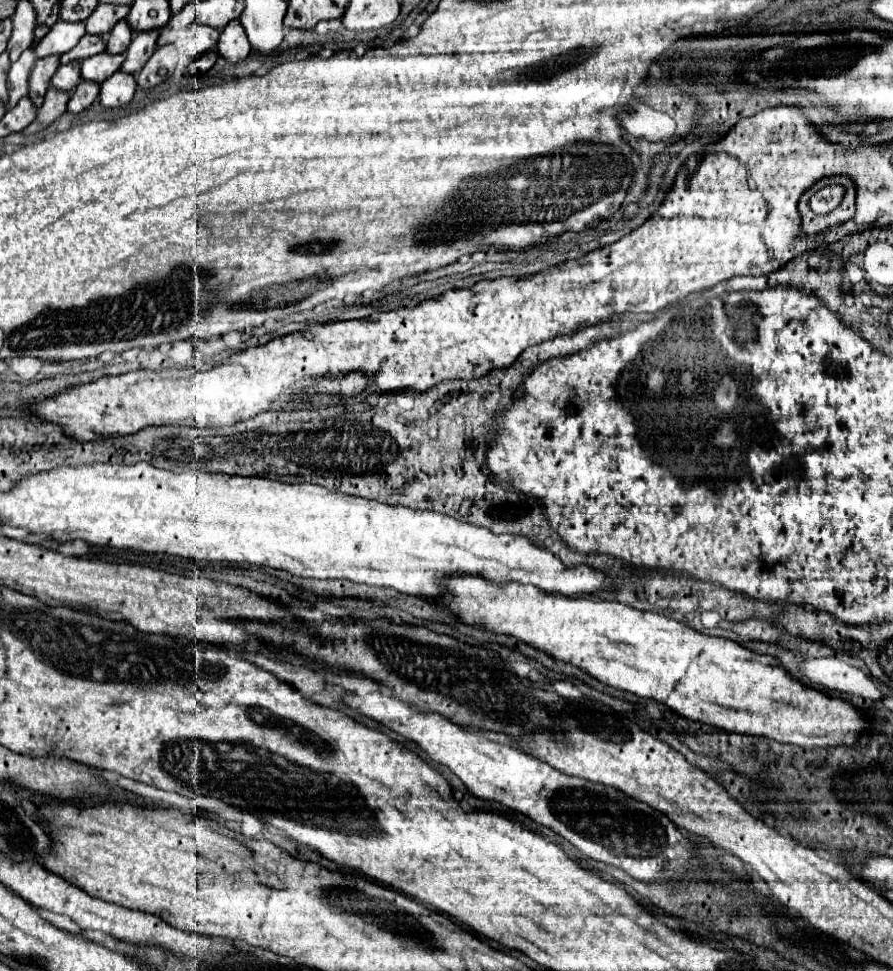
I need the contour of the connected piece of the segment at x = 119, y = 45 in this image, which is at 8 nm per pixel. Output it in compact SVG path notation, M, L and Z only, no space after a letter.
M119 21L113 31L109 33L109 39L107 39L107 53L115 55L115 53L123 53L129 43L131 43L131 37L133 37L133 31L129 29L129 25L125 25L125 21Z

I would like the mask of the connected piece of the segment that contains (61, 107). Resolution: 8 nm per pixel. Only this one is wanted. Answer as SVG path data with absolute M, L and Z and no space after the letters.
M49 87L47 95L45 95L45 101L43 101L41 109L37 111L35 120L22 133L31 135L45 129L45 127L49 127L57 117L61 117L65 113L67 101L69 101L69 93Z

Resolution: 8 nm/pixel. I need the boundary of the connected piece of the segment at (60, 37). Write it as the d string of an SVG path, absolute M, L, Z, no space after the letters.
M57 21L51 31L39 41L35 47L37 57L49 57L49 55L63 55L71 51L79 39L85 35L85 25L83 23L65 23Z

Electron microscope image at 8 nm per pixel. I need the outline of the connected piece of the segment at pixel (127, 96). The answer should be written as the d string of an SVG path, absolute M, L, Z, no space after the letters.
M113 73L109 79L101 83L99 103L103 107L121 107L133 99L135 93L135 77L129 73Z

